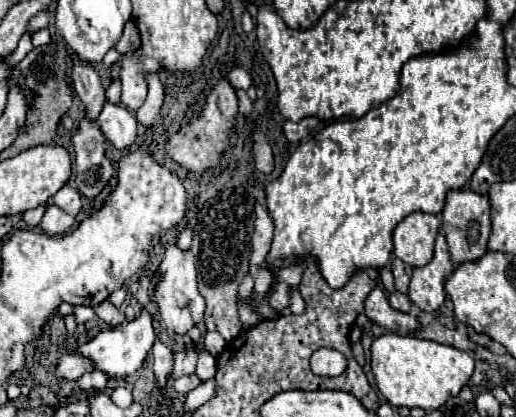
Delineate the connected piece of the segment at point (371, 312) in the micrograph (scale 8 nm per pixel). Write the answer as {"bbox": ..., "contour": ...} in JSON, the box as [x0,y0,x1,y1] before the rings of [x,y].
{"bbox":[364,287,420,333],"contour":[[[374,287],[366,299],[366,309],[364,309],[366,317],[372,321],[372,323],[378,323],[390,331],[396,331],[396,333],[414,333],[420,325],[416,321],[416,317],[408,315],[408,313],[402,313],[402,311],[396,311],[388,305],[388,299],[386,299],[386,293],[380,289],[380,287]]]}

